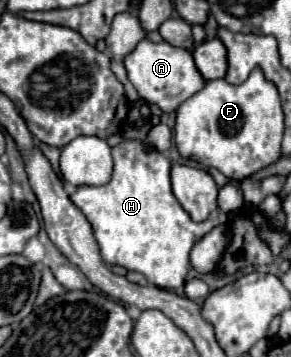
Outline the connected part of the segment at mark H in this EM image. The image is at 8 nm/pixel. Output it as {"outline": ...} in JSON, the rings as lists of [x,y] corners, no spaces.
{"outline":[[[123,141],[113,147],[113,161],[113,177],[107,185],[81,185],[71,195],[71,201],[91,223],[105,263],[143,273],[155,287],[181,289],[191,269],[189,253],[193,245],[229,217],[215,209],[205,223],[195,223],[171,193],[171,163],[157,151],[145,153],[141,141]]]}

